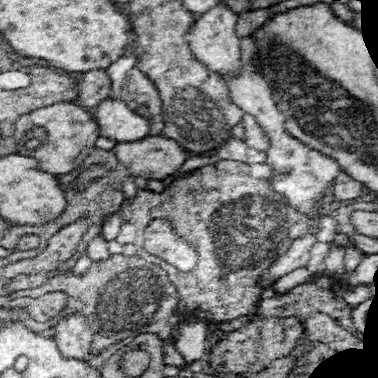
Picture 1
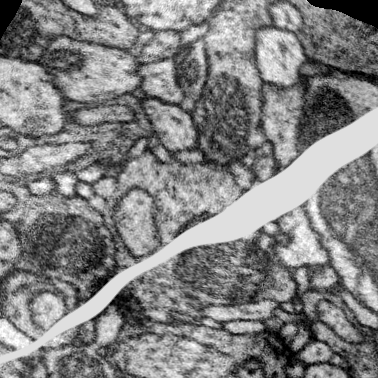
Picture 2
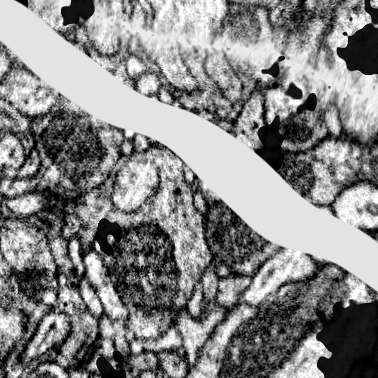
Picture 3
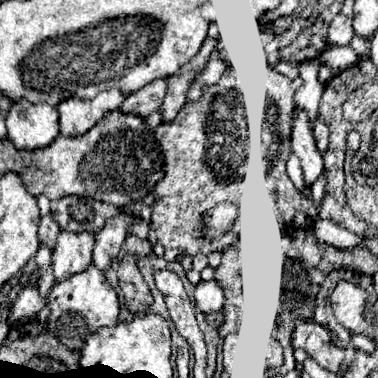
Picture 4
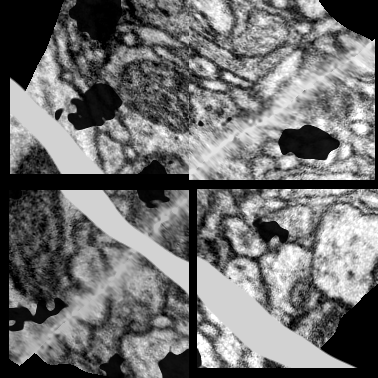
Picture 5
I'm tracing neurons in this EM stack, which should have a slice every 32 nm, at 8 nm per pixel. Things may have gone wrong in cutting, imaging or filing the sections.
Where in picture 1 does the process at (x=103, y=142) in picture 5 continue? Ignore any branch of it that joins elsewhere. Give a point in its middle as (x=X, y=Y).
(x=256, y=136)

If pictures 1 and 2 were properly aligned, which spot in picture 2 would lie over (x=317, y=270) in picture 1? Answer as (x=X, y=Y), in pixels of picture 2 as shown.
(x=272, y=330)

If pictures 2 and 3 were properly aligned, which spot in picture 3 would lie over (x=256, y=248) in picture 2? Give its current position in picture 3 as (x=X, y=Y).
(x=174, y=282)

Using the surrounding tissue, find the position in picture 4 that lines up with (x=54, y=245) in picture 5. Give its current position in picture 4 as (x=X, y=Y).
(x=85, y=81)

